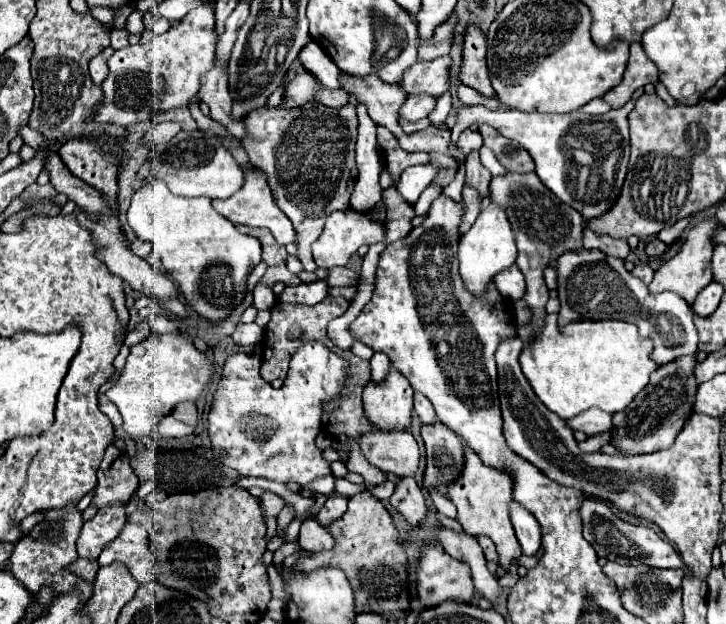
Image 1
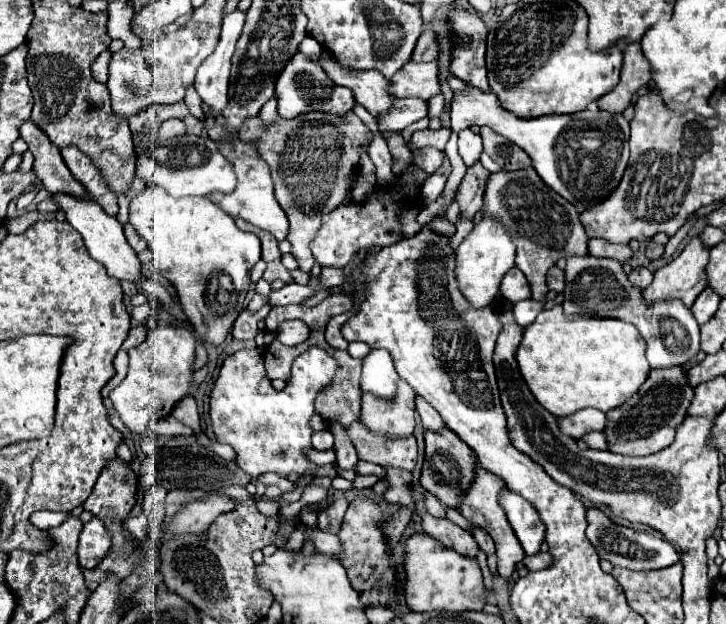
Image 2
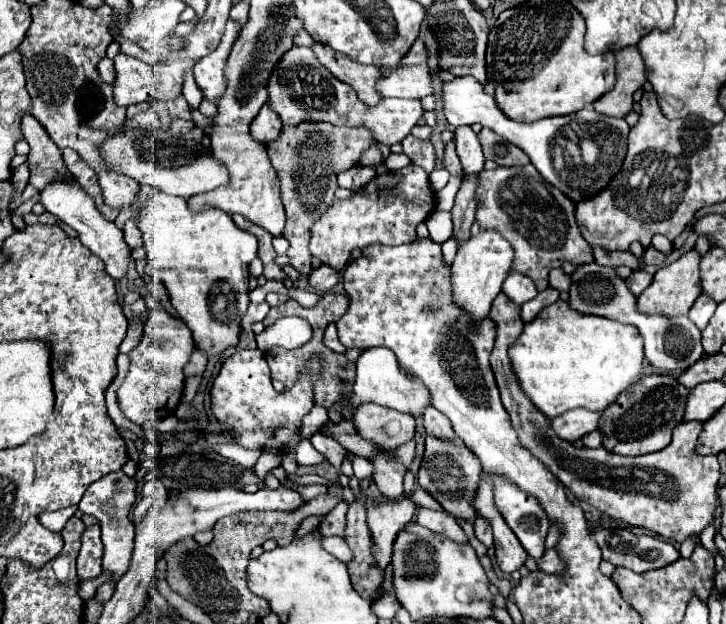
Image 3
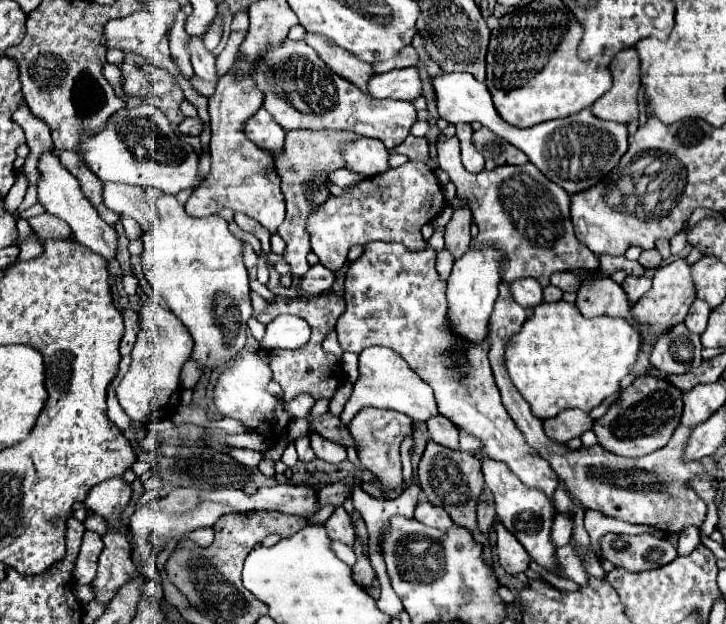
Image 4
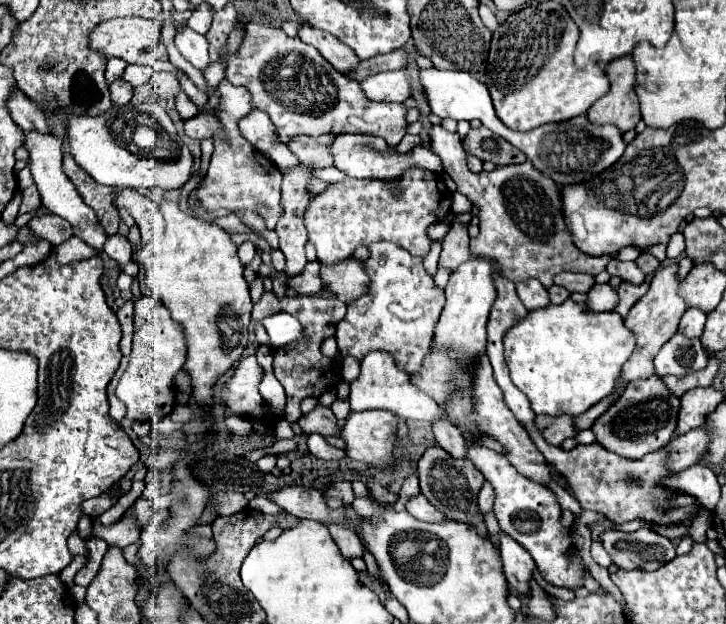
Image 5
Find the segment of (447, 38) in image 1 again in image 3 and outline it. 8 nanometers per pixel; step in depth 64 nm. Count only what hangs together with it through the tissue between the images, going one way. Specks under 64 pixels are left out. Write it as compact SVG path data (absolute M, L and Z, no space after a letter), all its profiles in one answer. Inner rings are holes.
M416 40L412 48L404 54L404 60L400 60L402 66L412 66L412 64L424 64L426 62L426 50L422 40Z

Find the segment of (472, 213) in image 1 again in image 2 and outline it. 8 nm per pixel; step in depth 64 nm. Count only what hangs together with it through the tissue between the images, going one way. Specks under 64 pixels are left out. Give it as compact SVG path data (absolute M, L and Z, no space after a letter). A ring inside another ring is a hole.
M460 220L458 224L456 224L456 234L450 238L450 242L448 242L448 246L452 248L452 250L456 250L458 248L458 244L464 240L464 236L468 234L472 230L472 220Z

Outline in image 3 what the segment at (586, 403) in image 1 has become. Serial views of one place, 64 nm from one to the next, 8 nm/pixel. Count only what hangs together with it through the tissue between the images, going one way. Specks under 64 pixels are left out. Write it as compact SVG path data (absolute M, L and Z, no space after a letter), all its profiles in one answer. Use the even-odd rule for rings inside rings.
M558 300L542 308L532 322L524 324L524 332L508 348L508 356L524 394L530 396L532 404L540 412L544 412L548 418L556 418L580 406L594 412L602 412L604 408L608 408L618 398L620 392L624 392L630 384L638 380L642 370L644 350L638 328L630 324L620 324L610 318L580 314L568 308L568 302Z

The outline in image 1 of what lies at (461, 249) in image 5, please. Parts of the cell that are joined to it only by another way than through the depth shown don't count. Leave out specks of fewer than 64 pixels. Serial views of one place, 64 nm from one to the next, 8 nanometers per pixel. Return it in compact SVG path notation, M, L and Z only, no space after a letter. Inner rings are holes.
M472 152L468 158L466 158L466 184L472 186L480 198L486 198L488 196L488 184L490 184L490 178L492 174L482 166L480 158L478 158L478 152Z

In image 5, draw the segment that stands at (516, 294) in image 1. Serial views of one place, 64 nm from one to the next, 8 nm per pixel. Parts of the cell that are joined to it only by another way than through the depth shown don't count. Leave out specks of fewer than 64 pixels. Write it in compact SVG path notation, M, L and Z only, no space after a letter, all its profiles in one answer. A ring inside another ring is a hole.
M534 278L526 280L526 282L518 282L518 296L522 300L522 304L526 306L526 310L536 310L536 308L546 308L550 306L550 298L548 298L548 290Z

